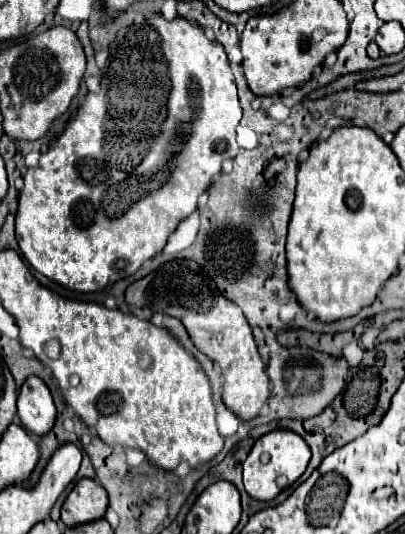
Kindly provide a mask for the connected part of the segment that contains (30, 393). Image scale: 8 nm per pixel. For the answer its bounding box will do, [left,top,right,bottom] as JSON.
[18,375,56,435]

